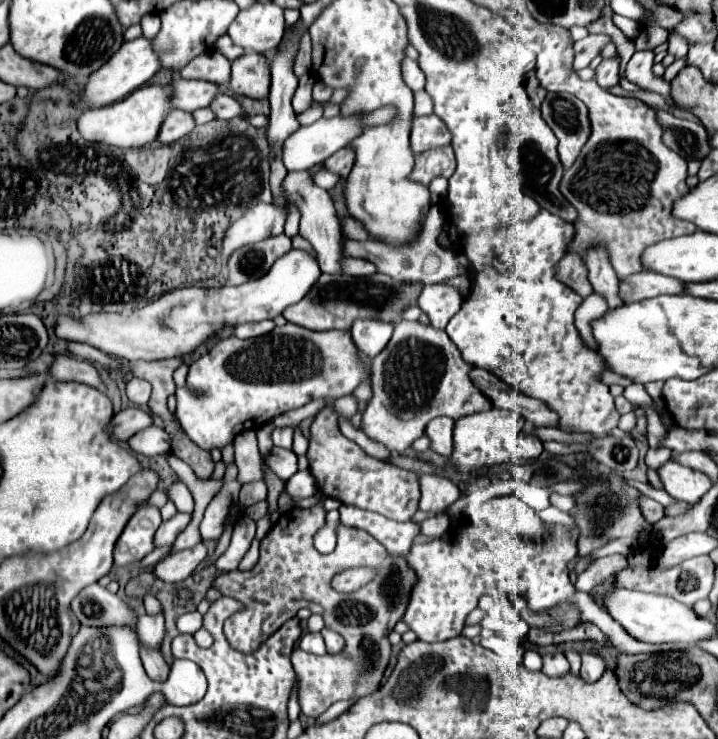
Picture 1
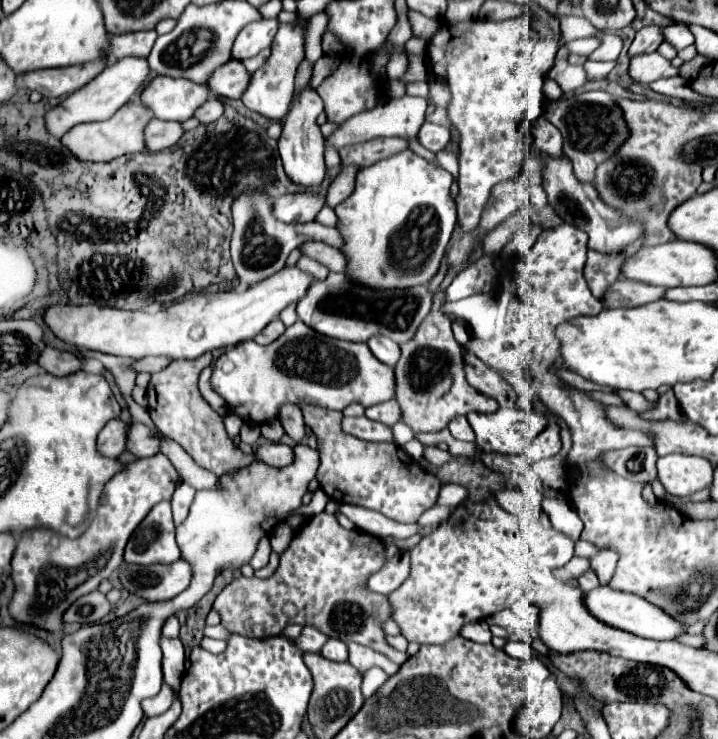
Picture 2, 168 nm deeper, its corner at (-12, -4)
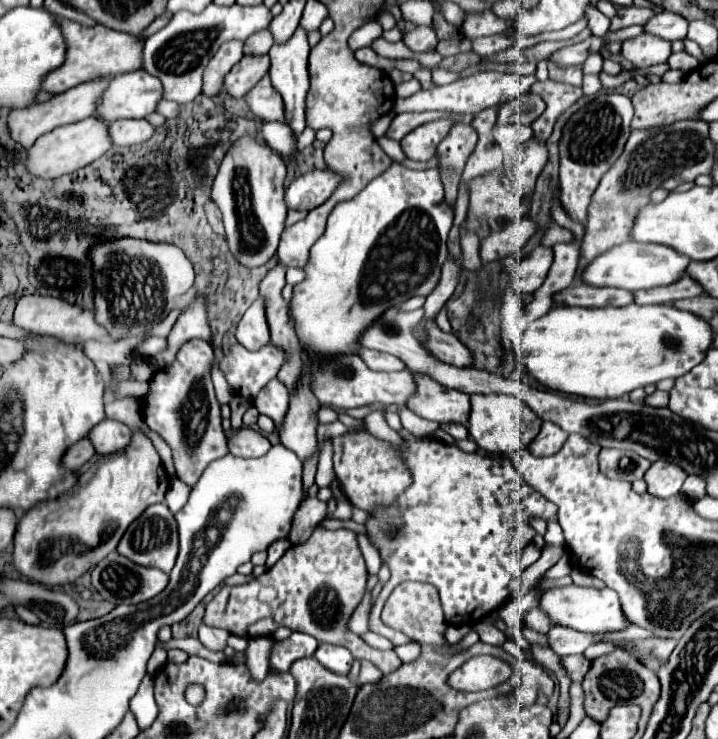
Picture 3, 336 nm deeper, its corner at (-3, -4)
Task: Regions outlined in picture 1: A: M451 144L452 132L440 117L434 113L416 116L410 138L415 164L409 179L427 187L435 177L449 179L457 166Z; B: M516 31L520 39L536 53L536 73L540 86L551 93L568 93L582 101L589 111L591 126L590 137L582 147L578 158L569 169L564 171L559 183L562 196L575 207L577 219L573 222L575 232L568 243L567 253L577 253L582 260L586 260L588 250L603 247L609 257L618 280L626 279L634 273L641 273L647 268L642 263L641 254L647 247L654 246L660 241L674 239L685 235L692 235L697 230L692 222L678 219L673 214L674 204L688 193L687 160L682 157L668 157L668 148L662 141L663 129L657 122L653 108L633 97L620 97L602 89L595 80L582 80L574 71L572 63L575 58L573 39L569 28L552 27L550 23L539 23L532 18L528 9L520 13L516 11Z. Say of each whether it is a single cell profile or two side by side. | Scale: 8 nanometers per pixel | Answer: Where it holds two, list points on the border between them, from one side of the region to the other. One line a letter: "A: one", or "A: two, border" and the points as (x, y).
A: two, border (450, 146), (438, 146), (415, 155)
B: one

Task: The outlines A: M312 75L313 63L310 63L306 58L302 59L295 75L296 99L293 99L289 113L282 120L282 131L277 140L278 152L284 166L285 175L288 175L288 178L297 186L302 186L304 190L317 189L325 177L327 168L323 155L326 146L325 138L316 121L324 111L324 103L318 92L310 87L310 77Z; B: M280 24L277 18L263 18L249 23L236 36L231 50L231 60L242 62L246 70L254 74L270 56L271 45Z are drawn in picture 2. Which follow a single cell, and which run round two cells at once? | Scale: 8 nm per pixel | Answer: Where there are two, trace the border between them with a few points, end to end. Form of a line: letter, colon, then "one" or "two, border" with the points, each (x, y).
A: one
B: two, border (270, 48), (266, 47), (255, 55), (240, 61)

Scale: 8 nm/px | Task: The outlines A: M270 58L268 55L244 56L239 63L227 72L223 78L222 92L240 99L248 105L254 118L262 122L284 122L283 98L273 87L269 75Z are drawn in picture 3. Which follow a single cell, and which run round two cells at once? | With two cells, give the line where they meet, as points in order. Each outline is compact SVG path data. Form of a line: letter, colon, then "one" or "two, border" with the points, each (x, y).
A: two, border (267, 71), (254, 85), (242, 98)

